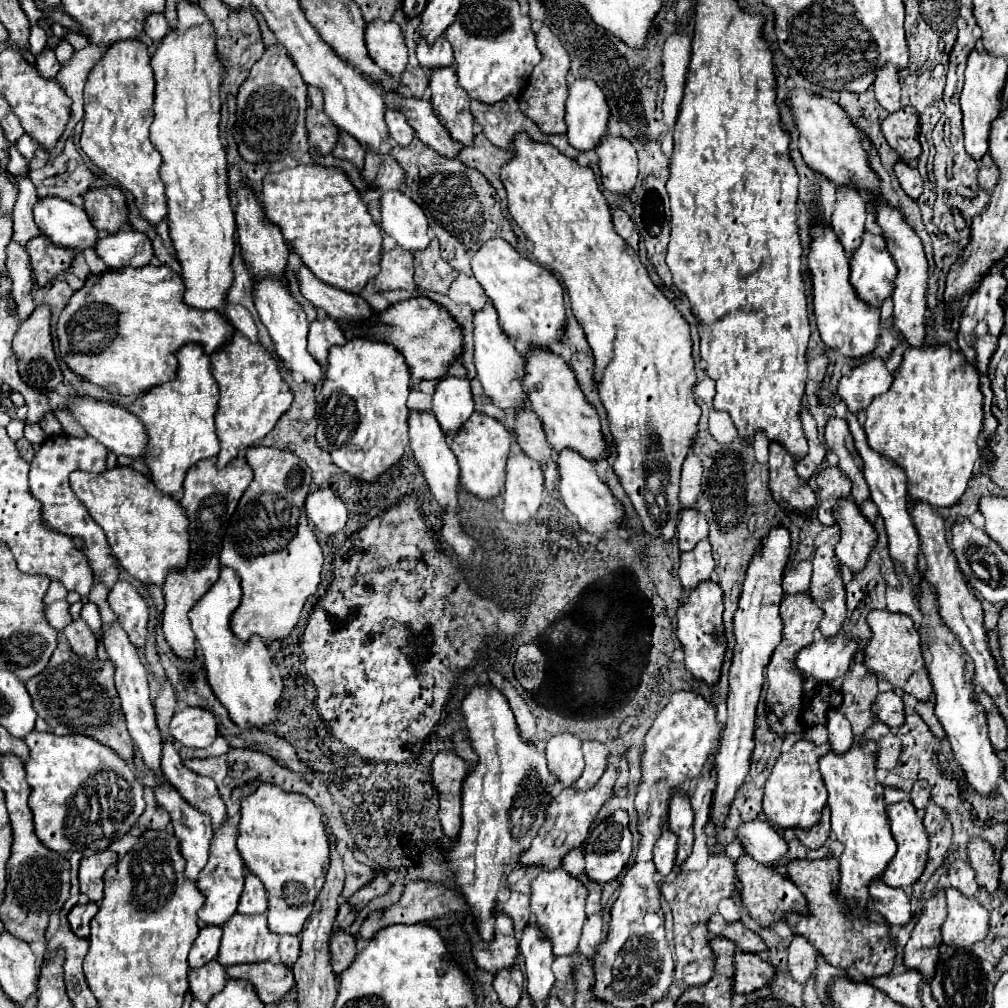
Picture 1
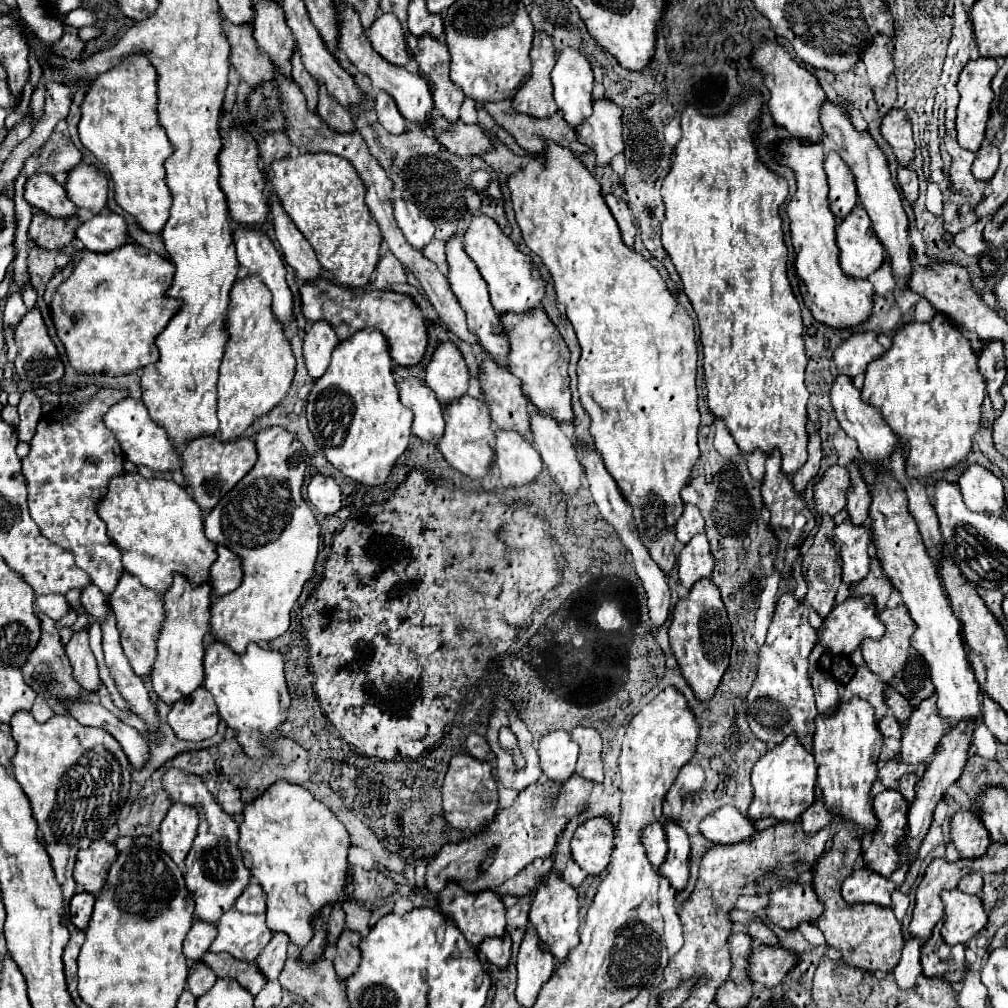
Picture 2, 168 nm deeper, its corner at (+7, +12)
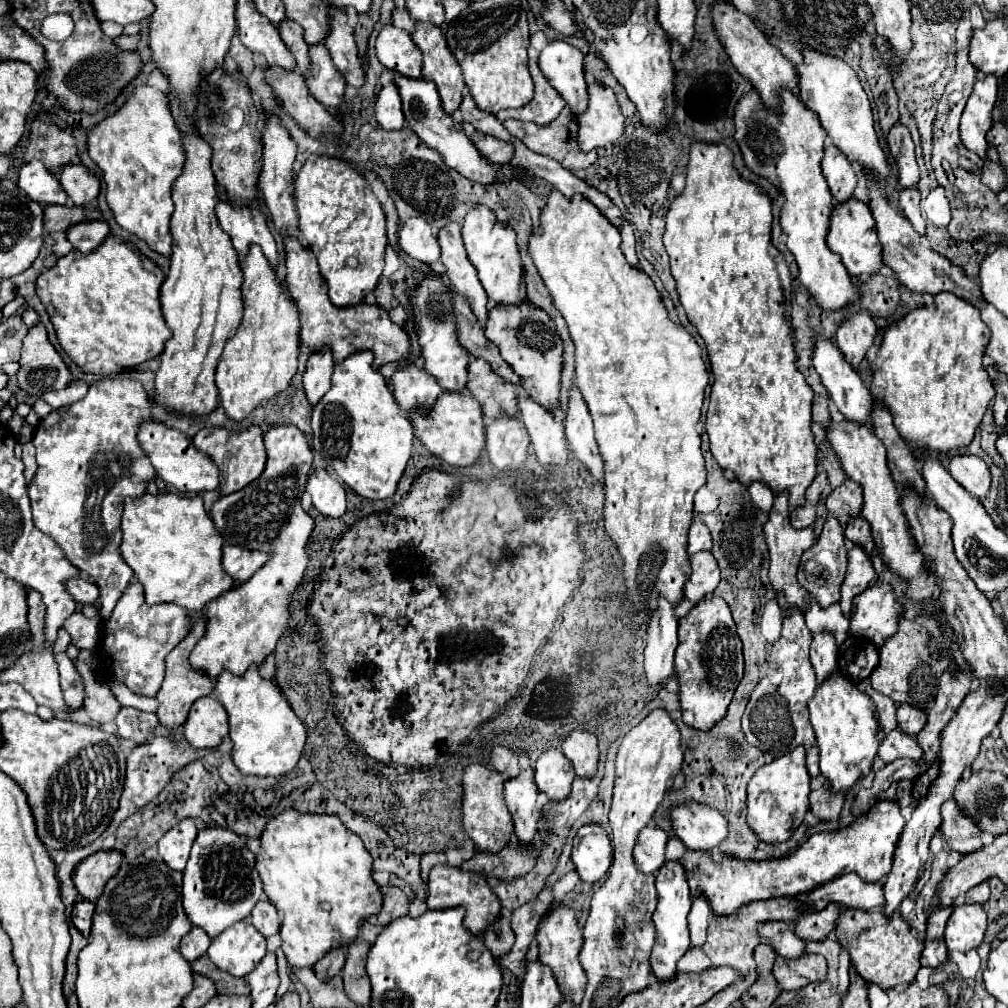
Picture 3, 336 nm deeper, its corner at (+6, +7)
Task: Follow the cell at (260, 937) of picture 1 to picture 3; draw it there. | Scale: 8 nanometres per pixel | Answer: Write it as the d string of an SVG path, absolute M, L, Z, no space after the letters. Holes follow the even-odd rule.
M238 921L208 947L208 957L234 977L246 977L266 953L266 937L246 921Z

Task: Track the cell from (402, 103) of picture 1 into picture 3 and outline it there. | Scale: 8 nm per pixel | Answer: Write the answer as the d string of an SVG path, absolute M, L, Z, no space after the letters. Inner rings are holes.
M462 123L462 129L466 133L466 137L476 145L476 149L480 151L480 155L484 159L488 159L490 163L496 165L506 165L512 157L512 145L506 145L494 137L486 137L484 133L478 133L470 123Z

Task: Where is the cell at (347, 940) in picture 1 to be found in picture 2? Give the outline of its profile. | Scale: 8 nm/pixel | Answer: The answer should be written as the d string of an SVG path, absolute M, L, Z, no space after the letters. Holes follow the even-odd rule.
M343 932L341 938L335 944L337 956L335 956L335 972L339 976L339 980L347 980L353 972L357 972L359 968L359 942L361 942L361 934L357 932Z

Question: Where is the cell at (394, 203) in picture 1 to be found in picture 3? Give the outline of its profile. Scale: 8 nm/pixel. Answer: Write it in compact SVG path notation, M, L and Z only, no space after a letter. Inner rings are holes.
M422 217L408 219L408 221L404 221L400 225L398 243L416 261L432 265L432 263L436 263L440 259L438 237L430 229L428 221L422 219Z

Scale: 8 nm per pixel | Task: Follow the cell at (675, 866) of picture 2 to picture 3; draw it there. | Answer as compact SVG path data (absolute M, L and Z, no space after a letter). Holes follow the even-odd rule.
M666 861L656 875L656 891L658 891L658 907L654 911L656 925L656 945L650 955L650 963L658 981L668 981L676 973L676 961L690 949L688 937L688 911L692 907L692 895L686 881L686 869L680 861Z

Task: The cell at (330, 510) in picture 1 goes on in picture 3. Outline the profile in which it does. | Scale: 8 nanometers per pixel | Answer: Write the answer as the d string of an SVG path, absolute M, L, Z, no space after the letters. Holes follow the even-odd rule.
M314 469L308 475L306 491L312 495L312 503L322 515L342 517L346 513L346 491L326 469Z

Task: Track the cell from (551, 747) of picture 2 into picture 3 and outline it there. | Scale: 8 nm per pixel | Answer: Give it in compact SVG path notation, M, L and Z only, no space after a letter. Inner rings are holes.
M546 749L536 761L536 785L548 795L548 799L560 801L568 797L574 781L572 763L560 749Z

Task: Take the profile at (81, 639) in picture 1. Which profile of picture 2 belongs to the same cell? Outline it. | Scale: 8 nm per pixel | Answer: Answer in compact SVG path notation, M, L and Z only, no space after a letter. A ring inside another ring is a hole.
M87 630L73 634L69 644L65 646L65 652L67 652L67 658L73 666L73 676L81 684L81 688L85 692L97 692L101 686L101 678L99 678L95 656L89 648Z

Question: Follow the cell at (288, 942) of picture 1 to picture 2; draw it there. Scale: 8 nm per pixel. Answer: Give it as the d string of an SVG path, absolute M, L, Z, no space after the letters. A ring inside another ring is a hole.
M277 932L277 934L273 934L271 942L263 948L261 956L257 956L255 962L267 982L277 980L277 976L285 964L285 958L287 958L287 944L289 944L289 938L281 932Z

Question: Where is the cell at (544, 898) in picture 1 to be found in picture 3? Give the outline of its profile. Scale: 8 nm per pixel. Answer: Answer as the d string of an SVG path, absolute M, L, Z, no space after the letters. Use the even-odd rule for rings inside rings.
M562 903L550 907L548 913L538 923L536 941L538 941L538 947L540 947L540 961L544 961L544 965L552 967L562 995L580 1003L582 1001L582 989L586 985L586 975L584 975L584 969L578 961L578 951L584 943L584 937L582 937L582 931L578 927L574 911L566 905L562 905Z

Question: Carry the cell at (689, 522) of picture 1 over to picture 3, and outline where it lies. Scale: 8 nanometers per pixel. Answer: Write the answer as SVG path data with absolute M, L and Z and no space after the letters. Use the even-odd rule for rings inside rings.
M694 521L688 529L688 553L698 553L698 551L704 551L704 549L710 549L712 545L712 539L710 539L710 531L704 523L698 523Z

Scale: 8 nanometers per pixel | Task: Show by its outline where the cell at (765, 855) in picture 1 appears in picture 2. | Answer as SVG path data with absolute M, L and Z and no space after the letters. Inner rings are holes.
M721 806L715 810L699 824L699 830L711 844L737 844L751 840L757 834L753 822L741 816L733 806Z

